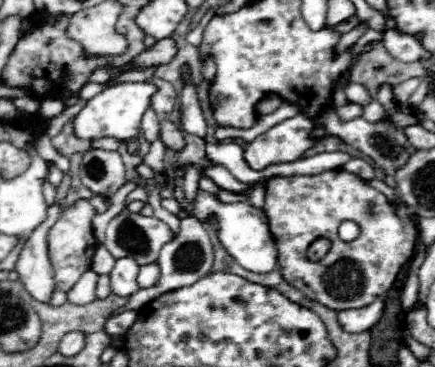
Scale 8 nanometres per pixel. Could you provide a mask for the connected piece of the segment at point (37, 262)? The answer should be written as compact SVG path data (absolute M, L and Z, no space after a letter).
M58 204L48 208L48 218L32 232L16 260L16 272L20 274L20 282L40 302L50 302L50 296L54 292L54 272L48 260L46 236L60 214L62 212Z

